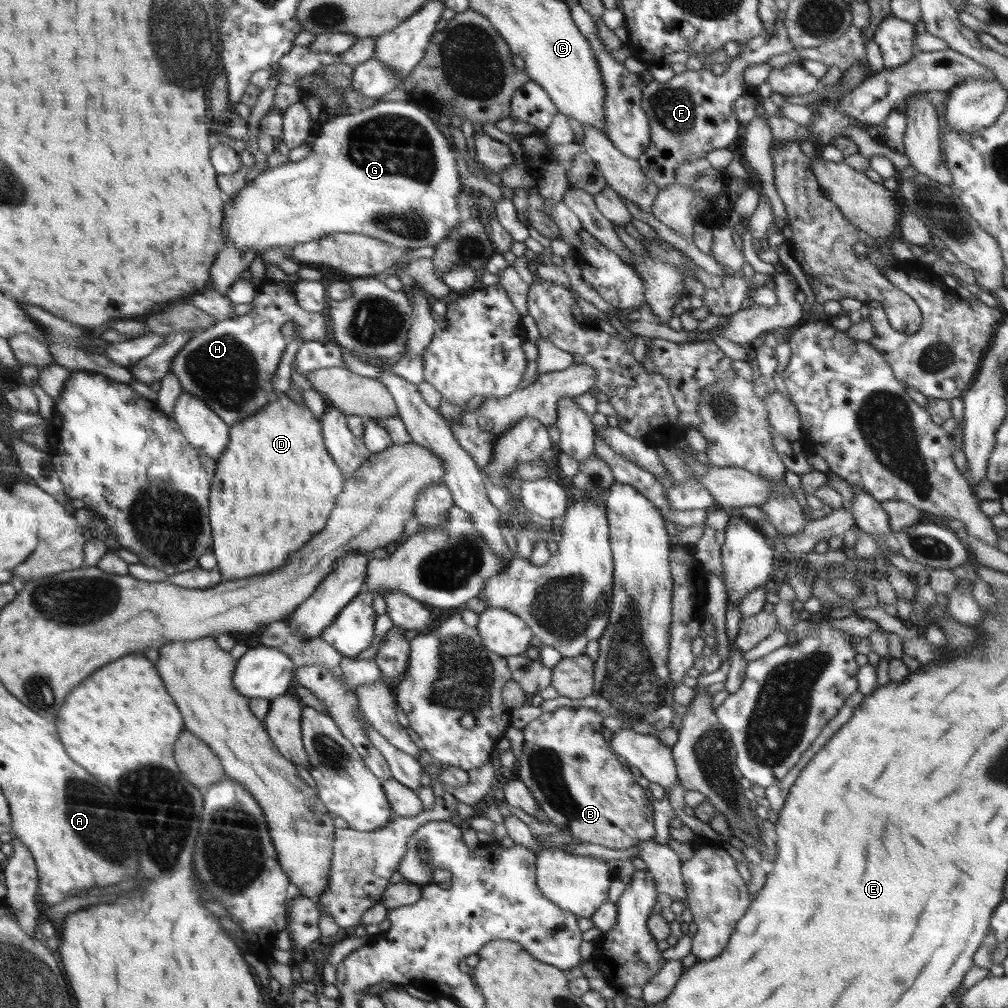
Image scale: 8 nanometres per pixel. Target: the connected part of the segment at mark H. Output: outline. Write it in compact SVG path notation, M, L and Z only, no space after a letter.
M269 281L258 288L251 304L254 309L250 313L238 317L234 316L232 319L218 319L210 328L194 335L178 351L178 354L175 354L169 366L169 373L179 378L183 392L207 402L208 406L220 418L223 418L223 422L228 424L229 428L244 419L248 419L248 417L256 415L256 413L260 413L268 405L268 396L277 393L272 388L273 377L287 348L287 339L280 333L282 324L290 319L296 321L300 336L304 341L326 338L326 321L328 318L325 312L308 312L300 308L293 290L290 293L283 286Z

